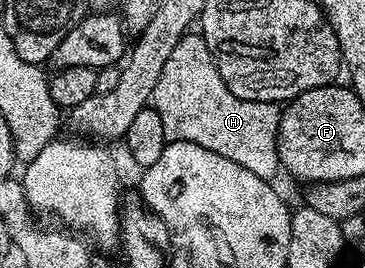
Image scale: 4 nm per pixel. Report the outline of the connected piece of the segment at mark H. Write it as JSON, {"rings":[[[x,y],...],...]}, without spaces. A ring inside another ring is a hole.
{"rings":[[[188,31],[173,47],[173,55],[169,55],[165,71],[157,79],[153,107],[161,115],[168,141],[188,141],[209,147],[233,159],[233,163],[241,163],[241,167],[258,177],[271,179],[275,172],[280,172],[280,106],[269,101],[237,99],[225,79],[221,79],[215,60],[198,32]]]}

